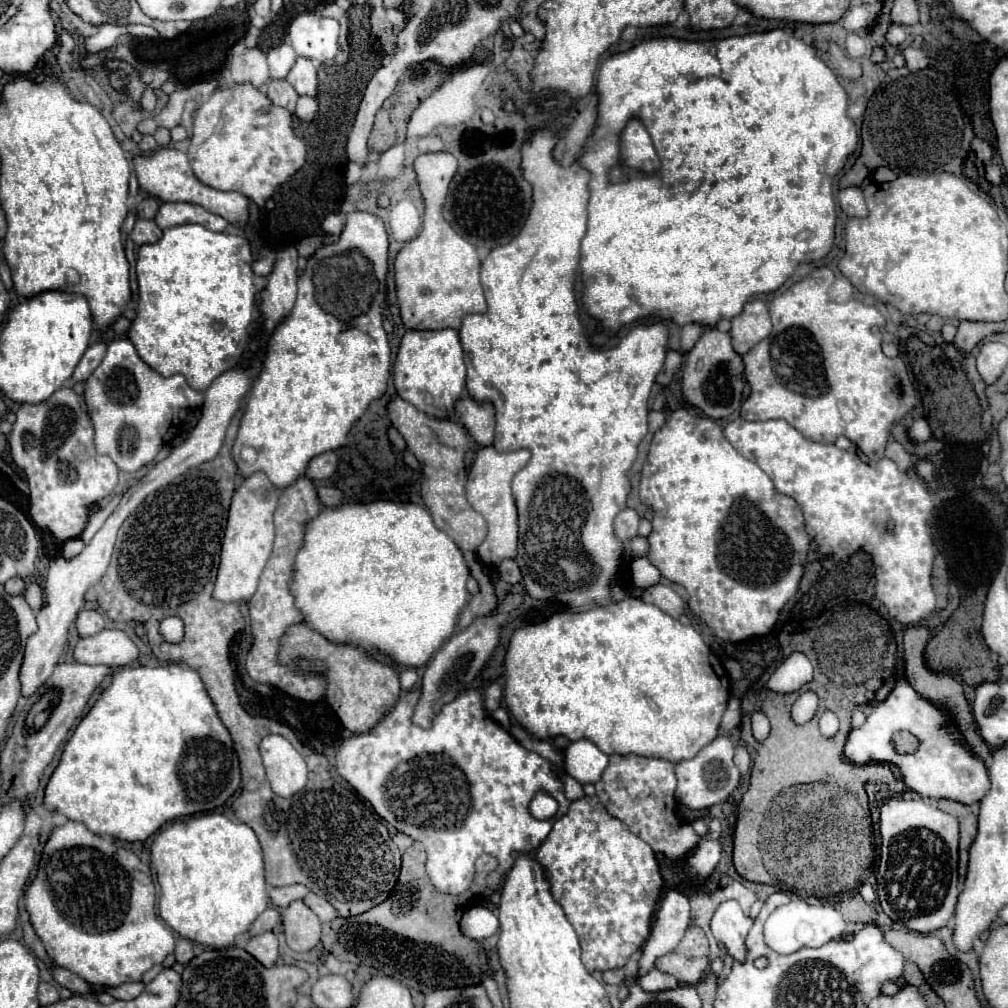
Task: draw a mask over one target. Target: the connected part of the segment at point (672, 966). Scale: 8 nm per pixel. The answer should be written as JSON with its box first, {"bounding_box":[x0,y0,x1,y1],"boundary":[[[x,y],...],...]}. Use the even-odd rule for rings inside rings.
{"bounding_box":[655,927,709,983],"boundary":[[[689,927],[681,943],[673,953],[667,953],[655,961],[655,969],[673,975],[681,983],[699,983],[709,969],[709,943],[701,927]]]}

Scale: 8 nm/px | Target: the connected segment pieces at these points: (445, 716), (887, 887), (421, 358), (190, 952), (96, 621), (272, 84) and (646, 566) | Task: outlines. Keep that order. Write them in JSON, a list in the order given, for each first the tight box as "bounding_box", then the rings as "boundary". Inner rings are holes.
[{"bounding_box":[337,689,569,895],"boundary":[[[419,689],[403,693],[397,705],[389,709],[389,713],[371,731],[345,739],[337,751],[337,773],[373,805],[379,817],[391,823],[397,831],[423,843],[427,851],[427,875],[439,891],[449,895],[467,891],[473,883],[475,861],[483,853],[489,853],[499,861],[499,867],[489,873],[489,885],[497,887],[513,867],[511,851],[533,853],[551,831],[553,817],[541,821],[531,815],[529,803],[533,797],[545,791],[559,803],[555,821],[567,813],[569,801],[563,793],[563,781],[551,771],[551,763],[547,759],[527,751],[485,713],[479,691],[469,689],[443,705],[443,709],[433,717],[433,725],[429,729],[411,721],[419,697]]]},{"bounding_box":[877,799,957,933],"boundary":[[[889,799],[881,807],[881,861],[877,895],[883,911],[907,929],[929,933],[945,927],[957,905],[957,819],[921,799]]]},{"bounding_box":[393,331,465,419],"boundary":[[[407,331],[401,339],[395,359],[393,383],[401,399],[413,403],[417,409],[429,413],[431,417],[445,419],[465,387],[465,361],[459,331]]]},{"bounding_box":[175,939,195,965],"boundary":[[[179,939],[179,941],[177,941],[177,947],[175,947],[175,959],[177,959],[177,963],[187,965],[193,957],[195,957],[193,943],[191,943],[189,939]]]},{"bounding_box":[77,609,105,637],"boundary":[[[83,609],[79,611],[79,617],[77,617],[77,633],[79,637],[89,637],[93,633],[99,633],[101,629],[105,629],[105,619],[99,611],[89,611],[89,609]]]},{"bounding_box":[265,79,297,111],"boundary":[[[273,79],[267,83],[265,87],[269,99],[275,103],[275,105],[281,105],[289,111],[295,109],[295,103],[297,103],[297,91],[293,89],[293,85],[287,81],[287,79]]]},{"bounding_box":[631,557,661,589],"boundary":[[[637,557],[631,563],[631,571],[633,571],[633,585],[639,589],[647,589],[655,583],[659,583],[661,575],[657,573],[657,567],[653,567],[647,557]]]}]

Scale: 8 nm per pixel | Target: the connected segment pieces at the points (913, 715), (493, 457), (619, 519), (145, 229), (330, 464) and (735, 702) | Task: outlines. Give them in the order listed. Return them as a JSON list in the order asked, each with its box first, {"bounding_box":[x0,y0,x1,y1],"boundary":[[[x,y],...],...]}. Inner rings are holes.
[{"bounding_box":[845,679,989,805],"boundary":[[[907,679],[897,681],[889,697],[873,707],[867,721],[859,729],[849,733],[845,743],[845,757],[855,765],[865,765],[871,761],[897,765],[905,785],[921,797],[943,797],[971,805],[989,791],[987,767],[983,759],[979,759],[973,753],[959,725],[949,717],[949,713],[943,707],[937,707],[933,701],[923,699],[909,685]],[[899,729],[909,729],[909,733],[919,737],[919,751],[915,751],[913,755],[899,755],[893,749],[891,737]]]},{"bounding_box":[467,447,531,565],"boundary":[[[481,447],[475,455],[473,467],[469,471],[467,479],[467,501],[473,505],[473,509],[485,517],[487,521],[487,537],[477,549],[479,559],[483,559],[485,565],[499,565],[507,557],[517,555],[517,541],[519,541],[519,523],[517,523],[517,505],[511,491],[511,481],[517,471],[521,471],[531,459],[529,449],[517,449],[501,453],[495,447]]]},{"bounding_box":[615,509,639,541],"boundary":[[[623,509],[617,517],[615,517],[615,537],[621,541],[629,541],[631,537],[637,535],[637,527],[639,527],[639,515],[633,509]]]},{"bounding_box":[131,219,161,245],"boundary":[[[137,219],[135,227],[131,231],[131,239],[135,241],[135,245],[145,245],[145,243],[155,243],[161,239],[161,229],[155,225],[155,221],[151,219]]]},{"bounding_box":[305,451,337,481],"boundary":[[[333,451],[321,453],[309,461],[305,477],[309,477],[311,481],[323,481],[333,475],[335,467],[337,467],[337,455]]]},{"bounding_box":[721,697,741,731],"boundary":[[[731,697],[729,703],[727,703],[727,711],[723,715],[723,721],[721,721],[721,727],[725,731],[731,731],[739,725],[741,721],[741,711],[739,711],[739,699],[737,697]]]}]

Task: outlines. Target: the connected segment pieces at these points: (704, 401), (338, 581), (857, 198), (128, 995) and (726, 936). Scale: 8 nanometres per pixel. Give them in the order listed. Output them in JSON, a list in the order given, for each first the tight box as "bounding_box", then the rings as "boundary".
[{"bounding_box":[683,329,745,419],"boundary":[[[707,329],[695,347],[687,353],[687,363],[683,367],[683,395],[685,399],[699,407],[711,419],[727,419],[743,403],[745,387],[745,365],[743,357],[733,349],[731,335],[717,329]]]},{"bounding_box":[293,501,469,667],"boundary":[[[375,501],[375,503],[365,503],[365,505],[349,503],[349,505],[339,507],[337,511],[335,509],[321,511],[307,525],[305,545],[303,545],[301,553],[297,553],[297,561],[295,561],[295,569],[293,569],[293,595],[295,595],[297,607],[305,613],[305,623],[311,629],[325,633],[325,637],[333,637],[333,641],[357,641],[357,645],[361,645],[369,651],[371,649],[385,651],[401,665],[421,667],[429,661],[433,651],[437,651],[443,645],[445,637],[447,639],[451,637],[455,623],[457,623],[457,615],[467,601],[467,587],[465,587],[467,577],[469,577],[469,569],[463,559],[463,553],[457,549],[457,545],[453,543],[453,539],[447,533],[439,531],[433,525],[433,519],[425,507],[419,507],[413,503],[391,503],[391,501]]]},{"bounding_box":[837,187,869,217],"boundary":[[[857,187],[843,189],[843,191],[839,191],[837,199],[839,199],[839,207],[841,207],[849,217],[867,217],[867,215],[869,215],[869,209],[867,209],[867,205],[865,205],[863,191],[861,191],[861,189],[857,189]]]},{"bounding_box":[93,981,145,1001],"boundary":[[[137,981],[137,983],[125,983],[125,985],[119,985],[119,987],[115,987],[115,989],[111,989],[111,987],[93,987],[93,989],[95,989],[95,991],[97,991],[97,989],[107,989],[115,999],[131,1001],[131,999],[135,999],[135,997],[141,995],[141,991],[145,989],[145,983],[143,983],[143,981]]]},{"bounding_box":[711,901,753,961],"boundary":[[[723,901],[711,917],[711,933],[725,943],[729,955],[737,961],[745,959],[745,937],[753,919],[747,917],[737,901]]]}]

